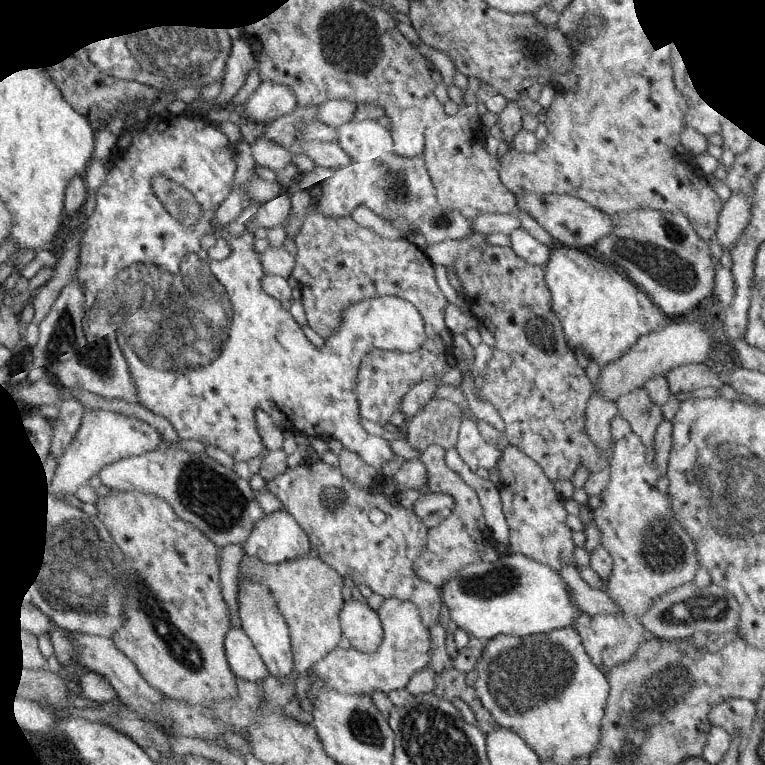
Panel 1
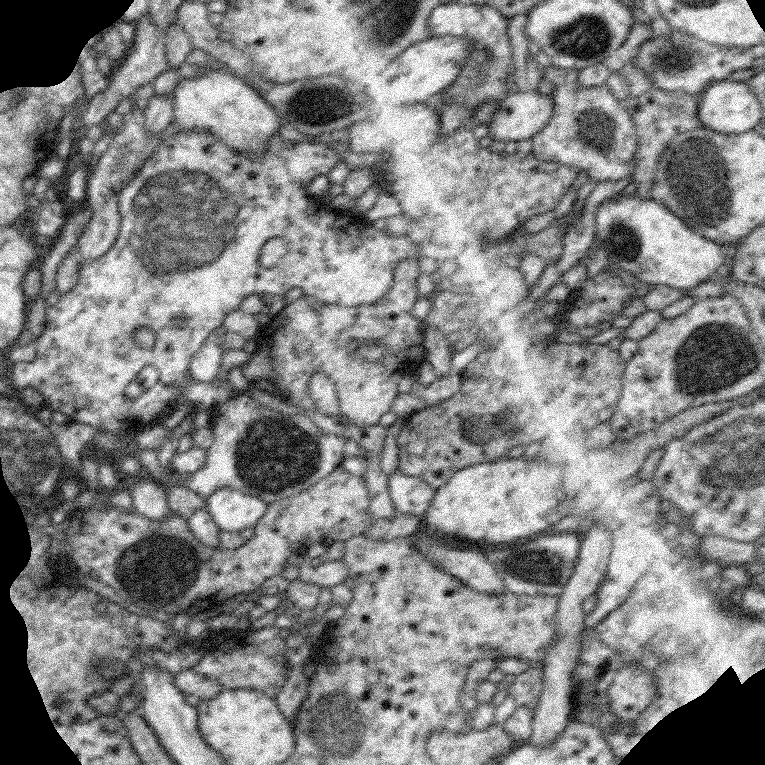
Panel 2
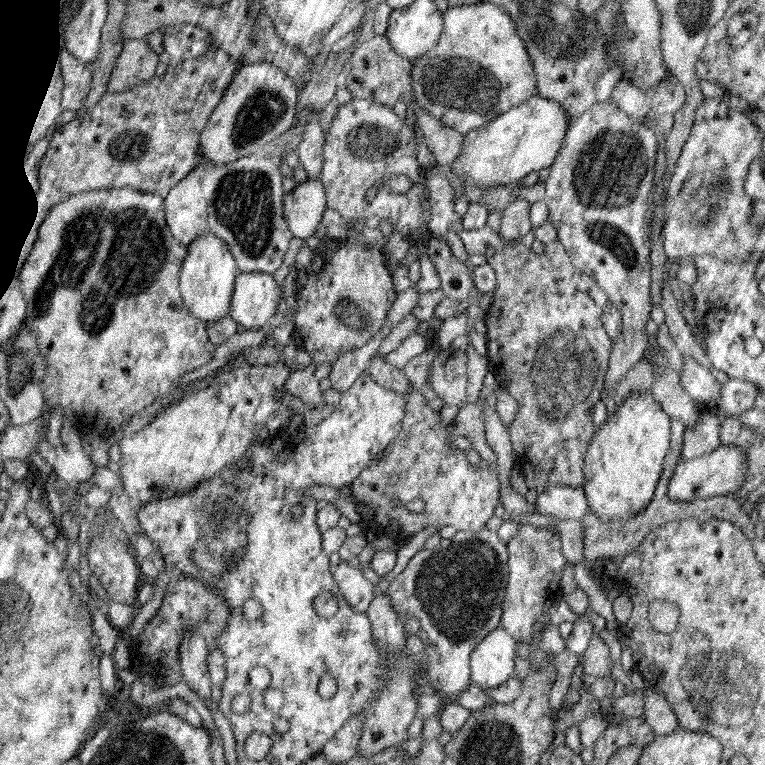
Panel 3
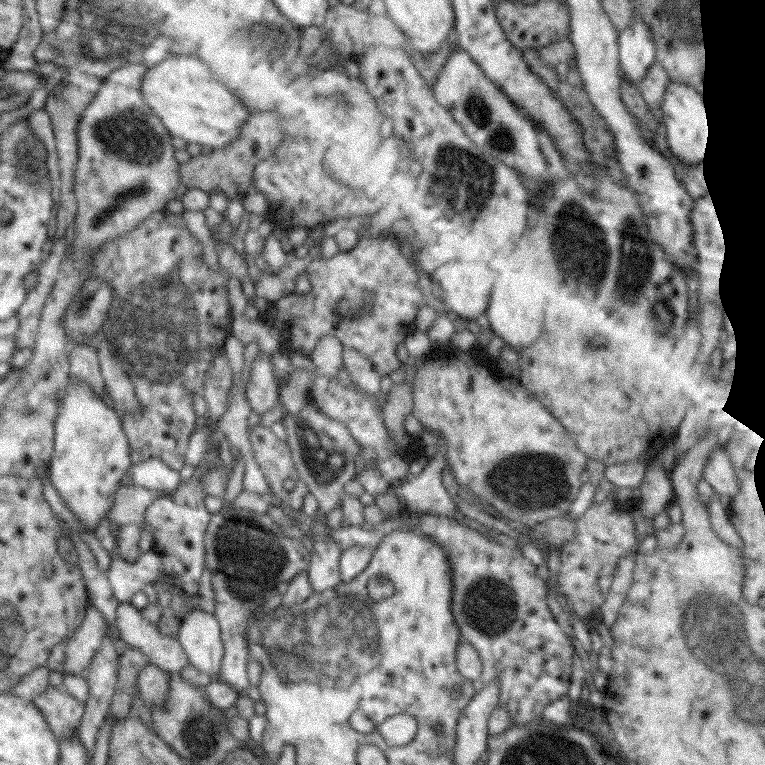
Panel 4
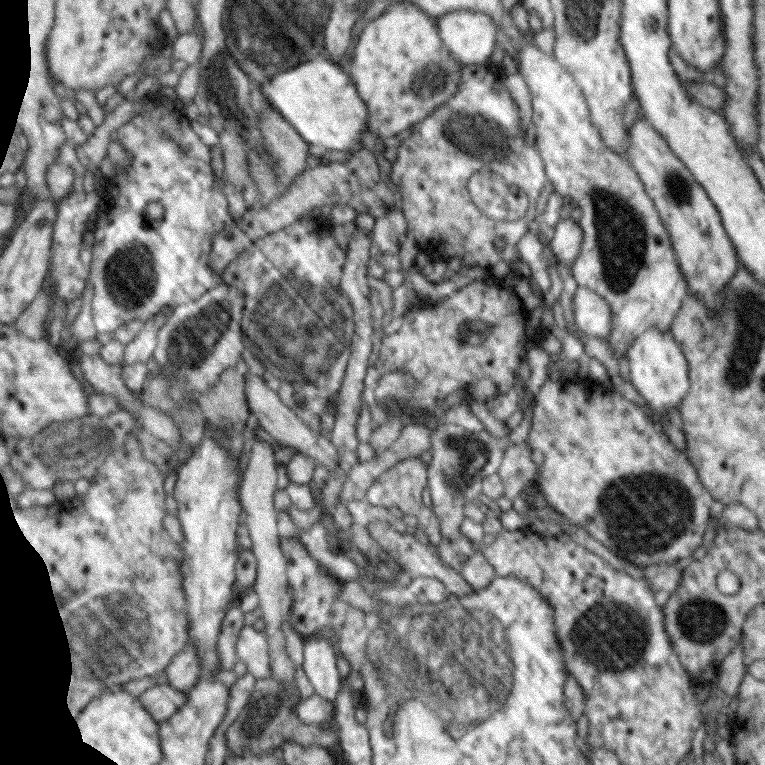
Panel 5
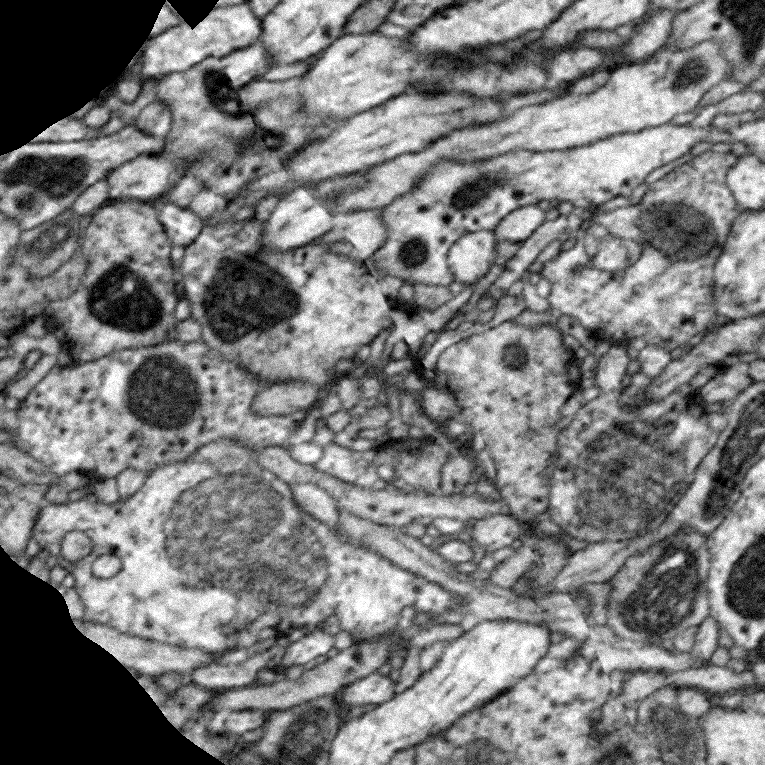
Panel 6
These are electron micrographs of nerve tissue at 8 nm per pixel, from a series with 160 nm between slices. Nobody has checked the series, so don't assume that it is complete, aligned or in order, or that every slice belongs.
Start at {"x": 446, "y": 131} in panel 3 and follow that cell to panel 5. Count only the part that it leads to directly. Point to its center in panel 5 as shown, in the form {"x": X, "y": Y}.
{"x": 357, "y": 184}

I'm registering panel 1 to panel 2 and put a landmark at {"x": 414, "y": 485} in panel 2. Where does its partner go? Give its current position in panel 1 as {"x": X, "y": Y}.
{"x": 523, "y": 249}

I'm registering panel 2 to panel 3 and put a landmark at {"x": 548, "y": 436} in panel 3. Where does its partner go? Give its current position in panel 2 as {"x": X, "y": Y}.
{"x": 449, "y": 443}

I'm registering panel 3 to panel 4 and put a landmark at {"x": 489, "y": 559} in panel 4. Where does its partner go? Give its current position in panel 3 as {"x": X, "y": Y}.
{"x": 219, "y": 568}

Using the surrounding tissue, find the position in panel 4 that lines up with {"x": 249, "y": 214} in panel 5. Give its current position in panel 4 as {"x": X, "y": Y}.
{"x": 100, "y": 211}

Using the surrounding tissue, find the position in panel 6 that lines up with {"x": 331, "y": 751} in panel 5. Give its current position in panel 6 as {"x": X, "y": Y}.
{"x": 244, "y": 680}

